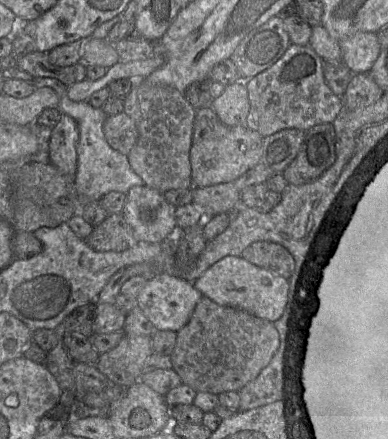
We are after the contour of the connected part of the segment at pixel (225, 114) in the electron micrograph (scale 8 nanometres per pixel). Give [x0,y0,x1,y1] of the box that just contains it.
[211,77,251,126]

